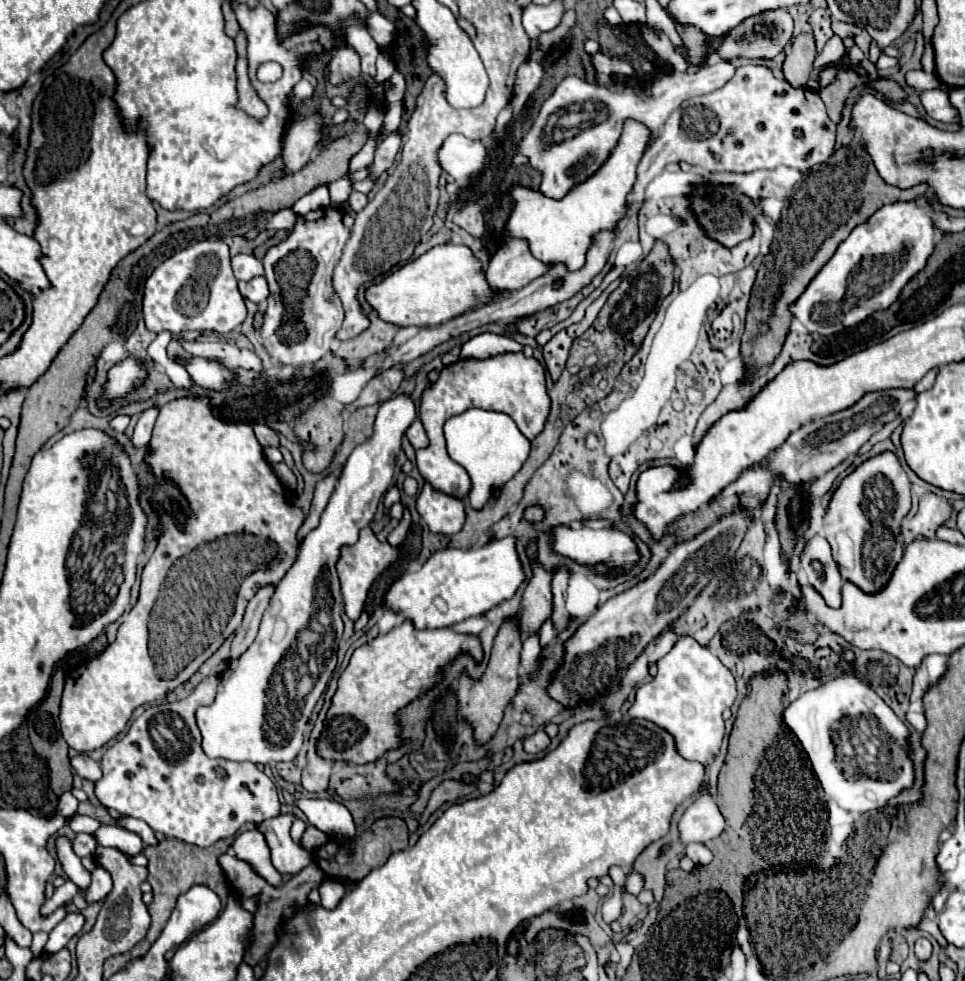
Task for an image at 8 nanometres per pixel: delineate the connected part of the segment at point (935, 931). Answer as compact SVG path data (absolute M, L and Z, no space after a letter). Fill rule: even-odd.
M924 919L922 923L920 923L920 927L918 929L922 929L922 931L926 931L926 933L930 933L938 943L940 943L940 947L946 947L948 945L948 941L942 937L942 933L940 933L940 929L938 929L938 925L932 921L932 919Z

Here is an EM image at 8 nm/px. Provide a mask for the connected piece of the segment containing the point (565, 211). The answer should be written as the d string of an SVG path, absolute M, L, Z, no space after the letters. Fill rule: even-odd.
M626 121L610 161L606 161L606 165L594 177L578 185L578 189L568 193L562 201L542 197L542 193L526 187L514 187L512 197L516 205L506 223L506 229L512 237L526 237L530 241L530 251L540 261L554 261L554 265L566 263L570 269L582 269L590 237L602 229L614 229L614 225L618 225L618 221L626 215L626 195L636 181L636 167L642 159L648 139L650 131L642 123Z

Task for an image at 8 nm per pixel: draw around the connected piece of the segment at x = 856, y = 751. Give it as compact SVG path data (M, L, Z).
M854 669L844 671L844 675L800 695L794 703L786 707L784 723L806 749L826 795L846 811L878 811L886 807L890 799L898 797L904 789L910 789L914 785L914 763L912 757L908 757L910 729L874 693L874 689L868 683L864 683L860 675L856 675Z

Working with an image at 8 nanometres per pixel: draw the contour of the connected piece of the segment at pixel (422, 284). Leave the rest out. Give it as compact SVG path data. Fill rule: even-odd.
M436 245L420 259L394 269L384 281L366 289L366 301L378 315L394 325L440 325L448 319L474 311L498 299L492 285L486 281L480 259L466 245Z

